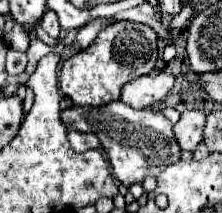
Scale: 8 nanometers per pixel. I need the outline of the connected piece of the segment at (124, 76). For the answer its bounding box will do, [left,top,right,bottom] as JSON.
[60,20,158,106]

